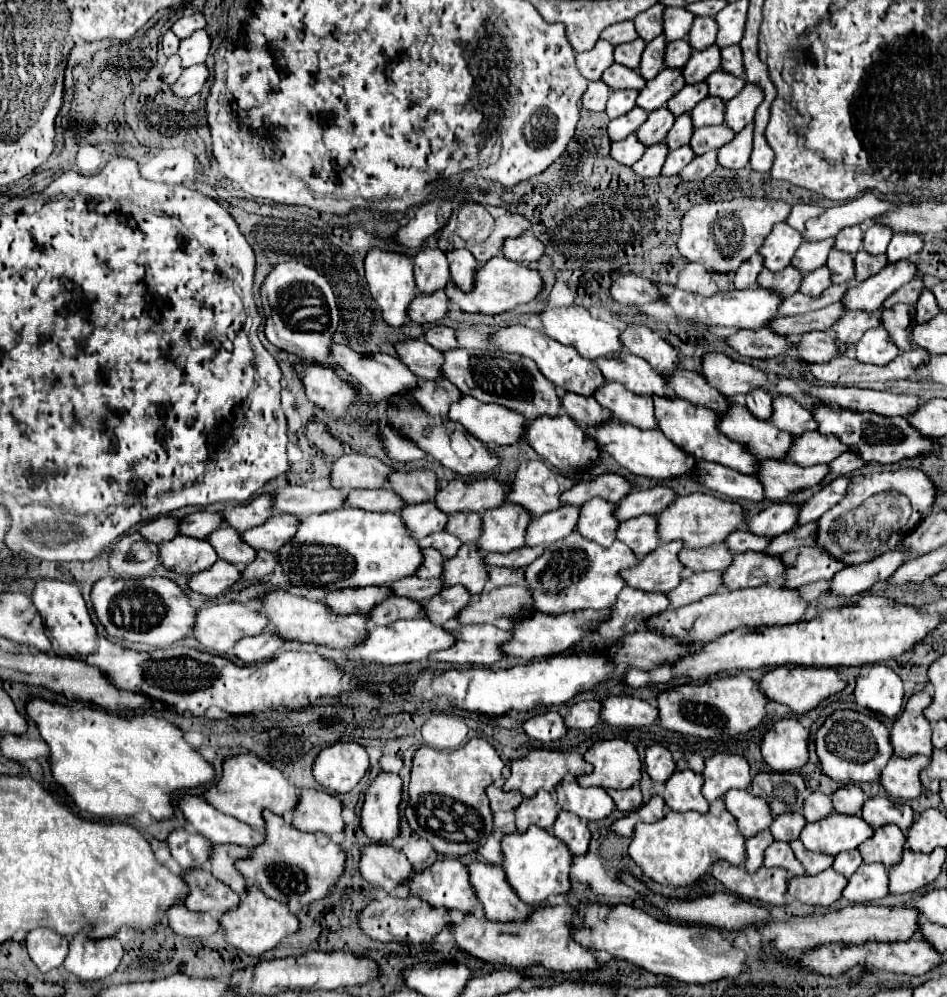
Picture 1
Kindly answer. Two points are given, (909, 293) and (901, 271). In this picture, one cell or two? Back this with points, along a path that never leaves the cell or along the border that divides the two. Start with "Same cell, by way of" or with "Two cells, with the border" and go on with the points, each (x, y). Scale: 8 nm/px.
Two cells, with the border (882, 308), (885, 299), (888, 299), (897, 289), (900, 289), (916, 277)

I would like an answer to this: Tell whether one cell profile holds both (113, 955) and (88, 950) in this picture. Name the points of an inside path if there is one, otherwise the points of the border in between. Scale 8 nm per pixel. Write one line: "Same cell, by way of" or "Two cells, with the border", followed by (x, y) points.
Same cell, by way of (110, 961), (92, 961)

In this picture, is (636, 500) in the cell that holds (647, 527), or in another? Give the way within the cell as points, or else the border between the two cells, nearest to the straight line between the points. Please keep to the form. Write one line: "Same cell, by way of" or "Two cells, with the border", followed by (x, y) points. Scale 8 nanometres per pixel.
Two cells, with the border (620, 522), (628, 521), (629, 519), (634, 519), (635, 517), (640, 516), (656, 516)

